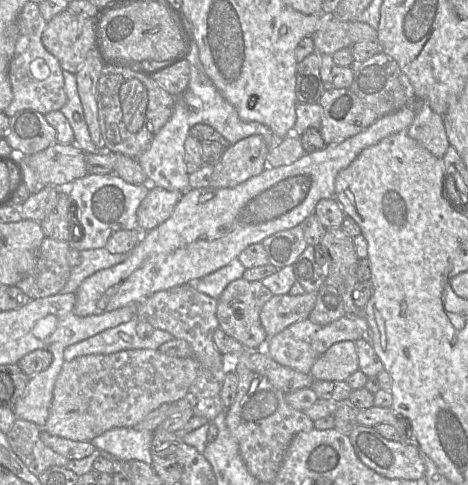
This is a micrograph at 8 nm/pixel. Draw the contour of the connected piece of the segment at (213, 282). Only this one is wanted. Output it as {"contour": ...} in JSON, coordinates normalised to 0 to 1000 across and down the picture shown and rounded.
{"contour":[[[502,532],[481,551],[423,575],[412,590],[425,602],[466,619],[496,579],[519,571],[524,557],[511,534]]]}

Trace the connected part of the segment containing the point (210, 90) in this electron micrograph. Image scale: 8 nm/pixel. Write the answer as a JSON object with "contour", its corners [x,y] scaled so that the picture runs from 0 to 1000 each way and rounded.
{"contour":[[[415,82],[408,85],[406,103],[397,122],[406,132],[406,163],[402,186],[423,198],[432,208],[434,249],[464,272],[468,272],[491,297],[500,297],[511,289],[538,280],[556,278],[564,285],[573,313],[592,299],[596,291],[564,256],[551,252],[521,252],[511,243],[511,237],[496,214],[491,214],[474,194],[457,177],[455,169],[442,157],[436,138],[425,120],[423,95]]]}

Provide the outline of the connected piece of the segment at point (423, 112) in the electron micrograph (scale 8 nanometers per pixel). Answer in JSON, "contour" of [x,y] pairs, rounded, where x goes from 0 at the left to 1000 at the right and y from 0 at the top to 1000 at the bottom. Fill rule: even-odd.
{"contour":[[[889,208],[891,231],[870,276],[925,322],[944,328],[962,301],[947,239],[927,231],[910,212]]]}

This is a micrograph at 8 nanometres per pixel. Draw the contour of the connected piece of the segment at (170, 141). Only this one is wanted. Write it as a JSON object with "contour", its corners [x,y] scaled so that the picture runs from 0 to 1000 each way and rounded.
{"contour":[[[389,198],[374,200],[370,233],[357,254],[329,280],[323,297],[293,328],[323,384],[340,384],[355,392],[397,398],[406,386],[404,359],[393,334],[393,295],[406,278],[400,249],[397,214]]]}

